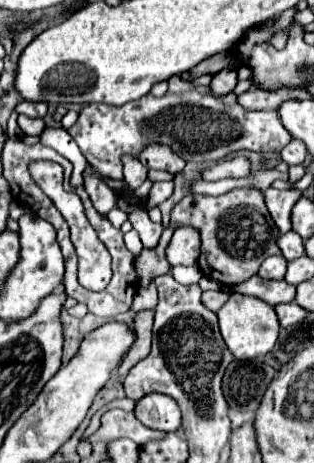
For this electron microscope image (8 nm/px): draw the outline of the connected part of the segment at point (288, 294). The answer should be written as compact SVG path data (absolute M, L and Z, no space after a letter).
M253 275L251 279L243 281L243 285L233 285L231 291L257 297L269 305L279 303L291 303L295 297L295 287L287 281L273 281L273 279L261 279L259 275Z

